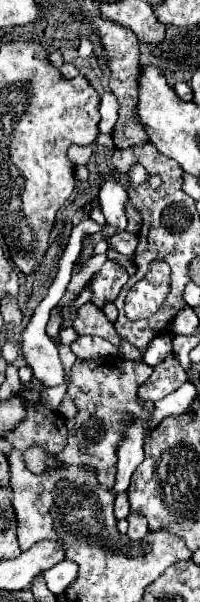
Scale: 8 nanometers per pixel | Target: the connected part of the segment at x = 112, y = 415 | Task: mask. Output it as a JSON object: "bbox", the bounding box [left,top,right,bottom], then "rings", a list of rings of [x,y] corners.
{"bbox":[24,357,152,489],"rings":[[[102,357],[100,361],[76,359],[68,385],[68,397],[72,397],[78,407],[74,435],[72,431],[68,433],[68,445],[58,455],[44,453],[40,447],[28,449],[28,453],[24,453],[24,465],[28,465],[32,473],[44,473],[60,465],[92,467],[100,485],[110,489],[116,477],[116,447],[126,425],[132,417],[148,417],[148,411],[136,403],[136,391],[150,375],[152,367],[142,361],[126,361],[120,357]]]}

